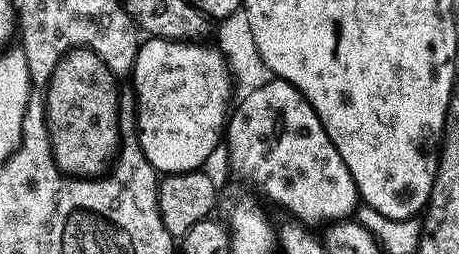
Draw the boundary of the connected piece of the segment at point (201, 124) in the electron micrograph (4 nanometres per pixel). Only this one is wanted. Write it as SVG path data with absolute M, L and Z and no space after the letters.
M148 37L142 43L137 52L137 60L133 71L133 89L135 92L135 115L137 116L137 128L139 129L139 143L145 152L145 160L149 160L149 164L160 175L184 174L190 170L202 168L205 160L209 157L209 152L213 152L224 141L225 131L227 128L227 120L229 111L233 106L233 98L231 102L231 92L233 94L232 70L228 66L228 62L223 57L222 52L214 45L202 46L204 43L199 40L172 40L169 38L153 38Z

